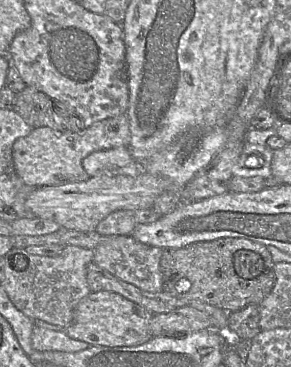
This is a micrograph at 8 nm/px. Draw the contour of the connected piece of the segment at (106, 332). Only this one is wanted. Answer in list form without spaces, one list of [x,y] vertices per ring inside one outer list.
[[[91,292],[78,303],[73,320],[64,331],[70,338],[84,341],[90,346],[137,346],[152,338],[149,322],[153,315],[142,306],[117,293]]]

